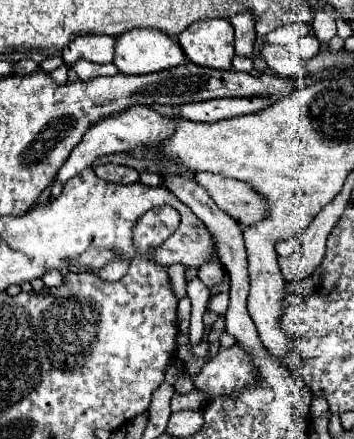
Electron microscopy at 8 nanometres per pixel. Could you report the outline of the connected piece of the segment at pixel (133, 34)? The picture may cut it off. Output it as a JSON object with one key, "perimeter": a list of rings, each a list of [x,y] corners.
{"perimeter":[[[128,29],[116,37],[114,65],[124,75],[146,75],[184,63],[176,39],[156,29]]]}

